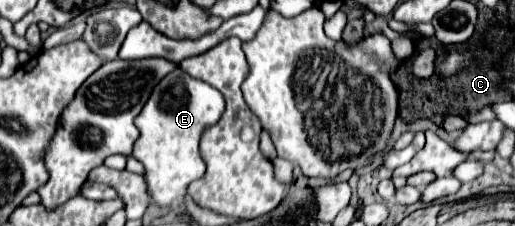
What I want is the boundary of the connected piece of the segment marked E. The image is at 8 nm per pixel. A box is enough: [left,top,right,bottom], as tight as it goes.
[132,67,224,209]

